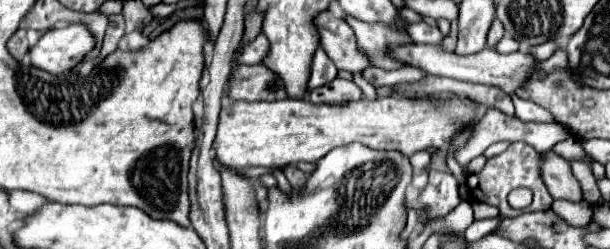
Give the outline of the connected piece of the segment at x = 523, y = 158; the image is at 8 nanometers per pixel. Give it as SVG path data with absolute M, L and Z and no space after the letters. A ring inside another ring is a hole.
M515 142L511 144L503 154L495 156L495 158L489 158L487 164L483 166L481 172L477 174L469 174L467 176L467 188L471 192L471 196L477 200L477 202L485 202L485 204L491 204L495 208L499 208L501 216L519 216L521 212L537 212L537 210L549 210L551 208L551 194L547 192L547 186L543 184L543 178L541 178L541 166L543 166L543 154L537 152L535 148L531 148L529 144L525 142ZM515 188L529 188L533 192L533 202L531 206L523 208L523 210L513 210L507 202L507 194Z

